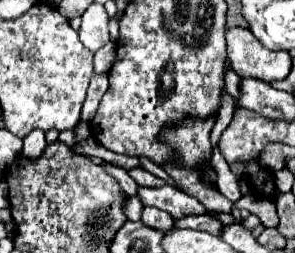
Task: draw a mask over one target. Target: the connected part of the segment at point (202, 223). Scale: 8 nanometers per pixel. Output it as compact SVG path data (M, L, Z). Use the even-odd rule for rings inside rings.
M203 214L203 216L183 216L183 220L175 220L175 228L195 228L195 230L203 230L219 236L223 224L217 218Z

